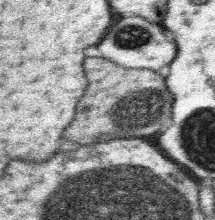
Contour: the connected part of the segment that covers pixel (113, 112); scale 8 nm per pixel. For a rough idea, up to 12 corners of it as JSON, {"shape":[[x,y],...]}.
{"shape":[[89,57],[67,139],[135,139],[173,119],[168,78]]}

